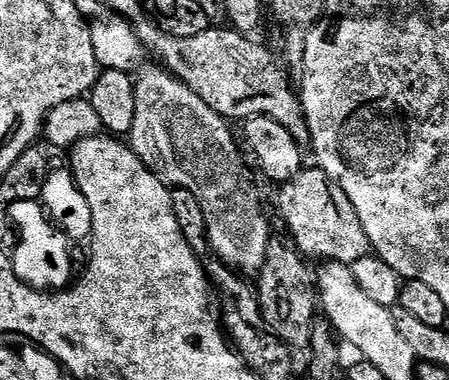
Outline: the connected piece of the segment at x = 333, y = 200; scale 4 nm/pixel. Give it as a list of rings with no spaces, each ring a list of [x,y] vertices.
[[[318,167],[301,168],[289,181],[283,182],[280,189],[280,217],[289,229],[291,240],[305,258],[321,257],[321,262],[347,265],[369,256],[370,246],[366,231],[354,211],[354,203],[346,199],[346,191],[338,187]]]

